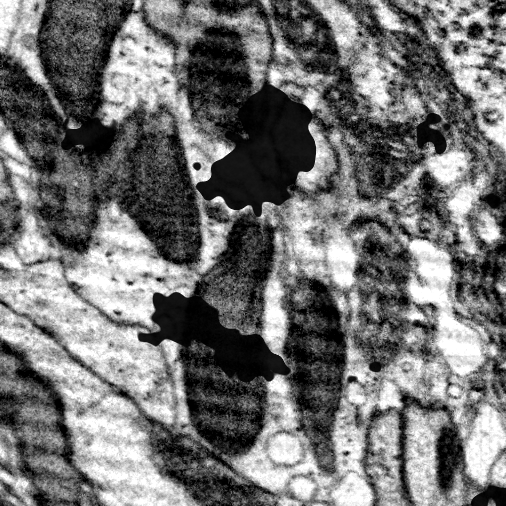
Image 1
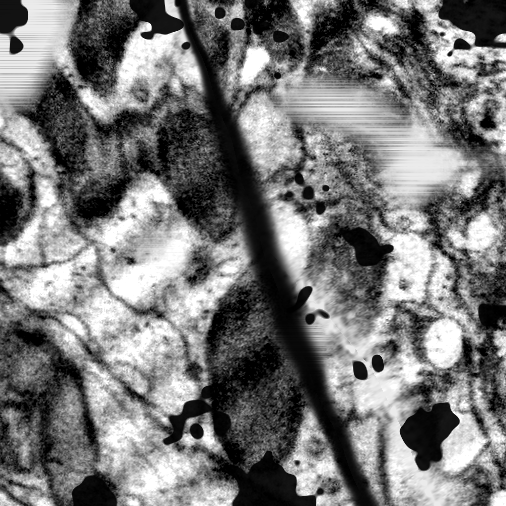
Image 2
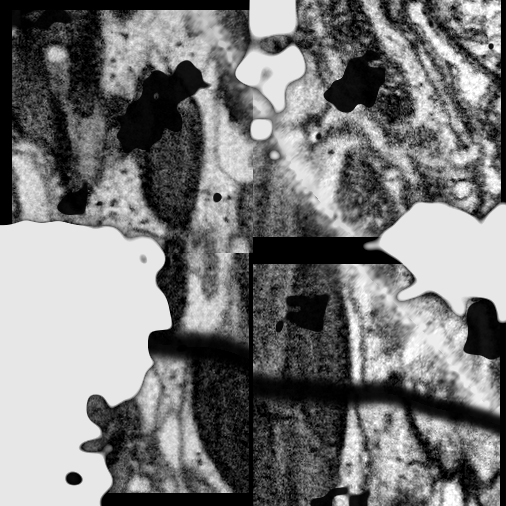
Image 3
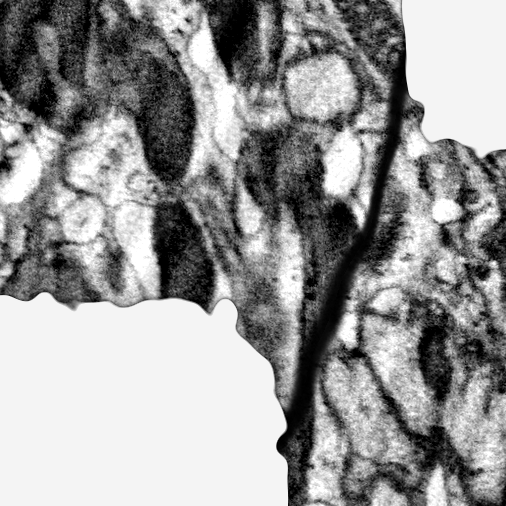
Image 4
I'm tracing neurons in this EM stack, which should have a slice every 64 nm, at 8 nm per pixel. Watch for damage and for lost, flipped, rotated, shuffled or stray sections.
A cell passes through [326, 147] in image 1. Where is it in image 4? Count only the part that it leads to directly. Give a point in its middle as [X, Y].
[321, 87]

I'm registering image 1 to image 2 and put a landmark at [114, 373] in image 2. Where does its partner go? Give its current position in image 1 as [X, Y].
[93, 371]

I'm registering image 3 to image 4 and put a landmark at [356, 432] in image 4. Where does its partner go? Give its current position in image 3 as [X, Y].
[381, 429]

